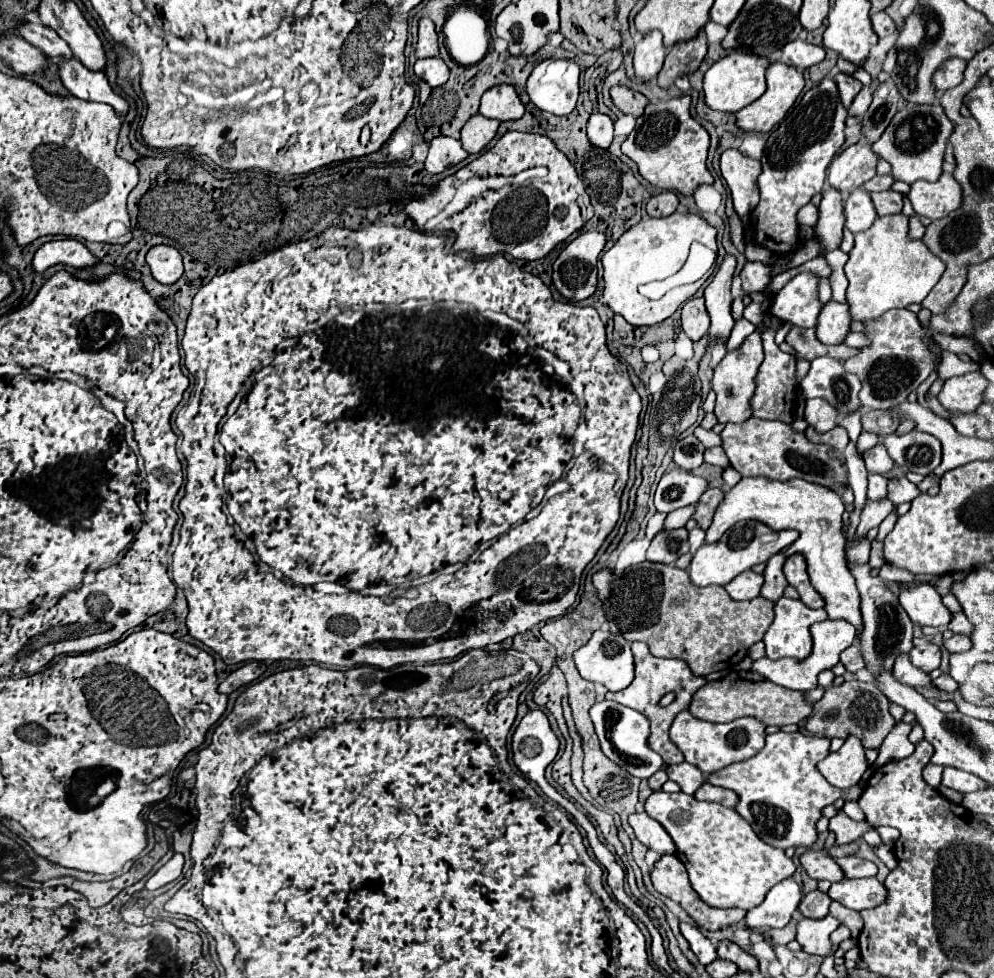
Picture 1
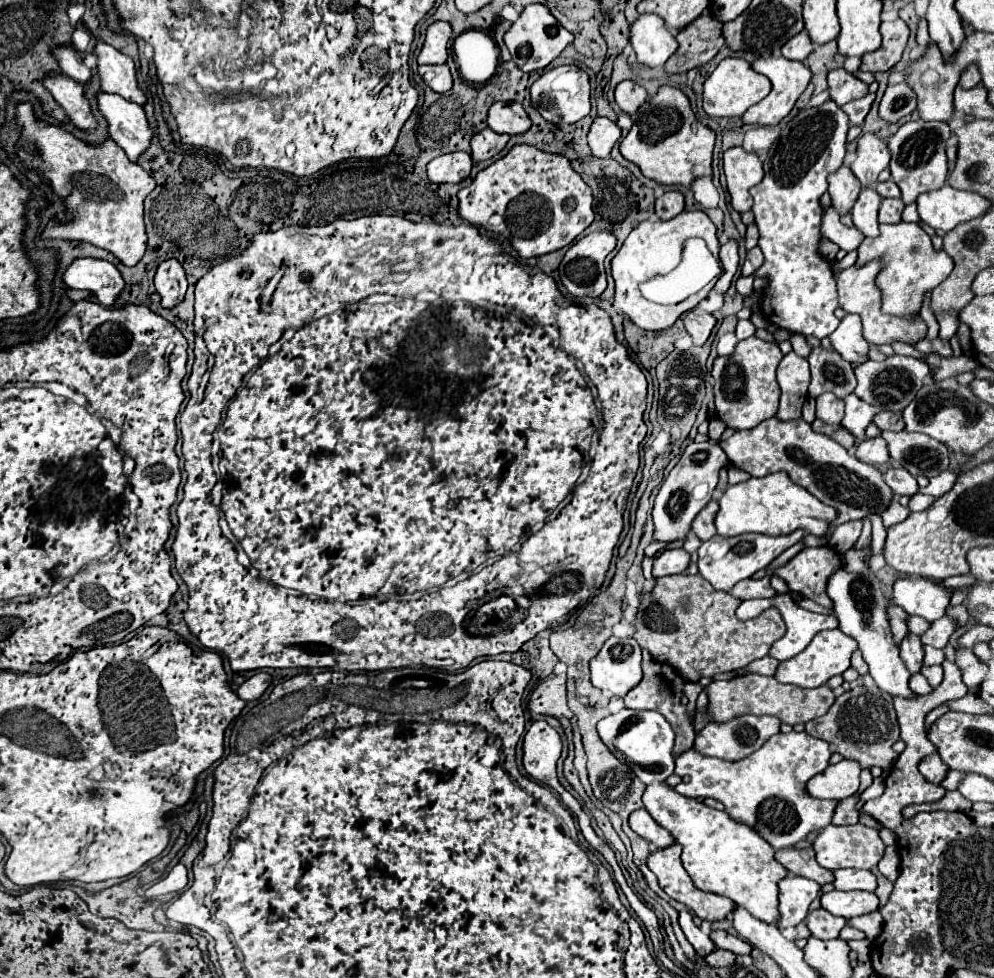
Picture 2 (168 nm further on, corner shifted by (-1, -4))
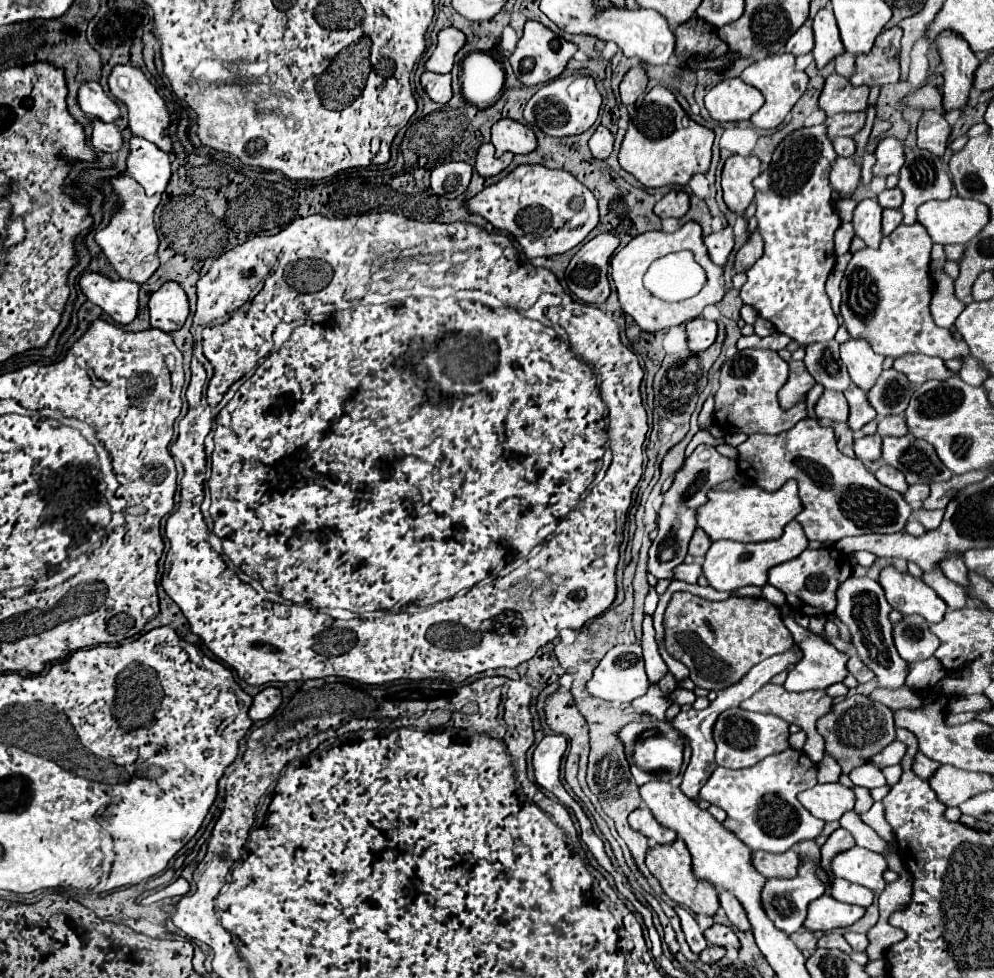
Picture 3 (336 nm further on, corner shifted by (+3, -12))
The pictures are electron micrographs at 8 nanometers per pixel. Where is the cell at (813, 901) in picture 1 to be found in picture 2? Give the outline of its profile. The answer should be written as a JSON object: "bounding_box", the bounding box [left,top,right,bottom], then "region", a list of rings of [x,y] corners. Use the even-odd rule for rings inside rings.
{"bounding_box":[808,908,846,940],"region":[[[824,908],[808,914],[808,928],[814,938],[820,938],[820,940],[838,938],[838,934],[844,926],[846,926],[844,918],[836,918],[830,912],[826,912]]]}

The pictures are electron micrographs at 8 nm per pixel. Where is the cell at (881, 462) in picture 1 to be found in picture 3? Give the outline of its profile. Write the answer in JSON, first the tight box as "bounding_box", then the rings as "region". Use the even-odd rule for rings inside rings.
{"bounding_box":[854,434,882,465],"region":[[[874,434],[874,436],[862,436],[862,438],[858,438],[854,442],[856,458],[860,458],[865,465],[880,458],[880,448],[882,448],[882,438],[878,434]]]}

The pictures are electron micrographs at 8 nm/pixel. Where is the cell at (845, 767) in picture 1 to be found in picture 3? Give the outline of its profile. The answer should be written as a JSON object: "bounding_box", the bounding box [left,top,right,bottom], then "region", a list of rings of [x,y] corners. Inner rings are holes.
{"bounding_box":[798,782,856,822],"region":[[[832,782],[832,784],[816,784],[814,788],[800,792],[798,800],[812,816],[824,822],[832,822],[840,820],[844,812],[854,808],[856,796],[852,788],[842,786],[840,782]]]}

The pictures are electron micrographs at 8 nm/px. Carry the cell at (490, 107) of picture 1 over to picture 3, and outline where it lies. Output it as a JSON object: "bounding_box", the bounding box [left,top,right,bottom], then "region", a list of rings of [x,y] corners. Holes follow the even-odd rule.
{"bounding_box":[492,118,536,156],"region":[[[502,118],[492,126],[492,144],[496,148],[496,156],[502,156],[504,152],[530,154],[536,148],[536,136],[526,124]]]}

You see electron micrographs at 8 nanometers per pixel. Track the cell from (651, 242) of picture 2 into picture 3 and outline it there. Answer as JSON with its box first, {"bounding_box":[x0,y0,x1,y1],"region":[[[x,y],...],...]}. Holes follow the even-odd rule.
{"bounding_box":[612,222,724,332],"region":[[[686,222],[680,230],[668,234],[668,232],[662,232],[662,230],[656,230],[656,232],[644,232],[644,234],[638,234],[634,240],[630,240],[614,258],[612,258],[612,280],[614,280],[614,286],[616,286],[616,292],[618,292],[618,300],[620,300],[620,308],[624,314],[632,316],[634,322],[638,324],[640,330],[644,332],[658,332],[658,330],[664,330],[664,328],[672,328],[672,326],[678,326],[682,322],[688,322],[688,320],[694,320],[700,316],[702,308],[708,306],[708,304],[716,304],[722,300],[724,296],[724,288],[722,288],[722,270],[710,260],[708,256],[708,250],[704,246],[704,240],[702,240],[702,228],[700,224],[696,222]],[[678,250],[692,250],[694,256],[696,256],[696,262],[702,264],[702,268],[706,270],[706,276],[708,276],[708,282],[706,286],[700,290],[698,296],[692,296],[684,302],[678,302],[678,304],[668,304],[668,302],[662,302],[658,298],[652,298],[644,286],[642,286],[642,276],[646,272],[646,268],[650,266],[652,260],[664,256],[664,254],[670,254],[670,252],[678,252]]]}

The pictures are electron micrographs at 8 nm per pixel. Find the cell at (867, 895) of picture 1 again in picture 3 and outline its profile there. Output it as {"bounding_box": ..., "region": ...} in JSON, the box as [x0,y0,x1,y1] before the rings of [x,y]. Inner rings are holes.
{"bounding_box":[804,896,866,932],"region":[[[822,896],[814,902],[810,902],[804,926],[810,928],[812,932],[848,928],[854,922],[858,922],[864,916],[864,912],[866,912],[866,908],[862,908],[862,906],[844,904],[844,902],[834,900],[832,896]]]}

